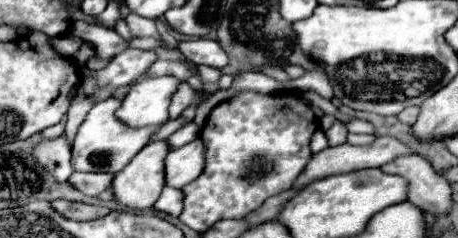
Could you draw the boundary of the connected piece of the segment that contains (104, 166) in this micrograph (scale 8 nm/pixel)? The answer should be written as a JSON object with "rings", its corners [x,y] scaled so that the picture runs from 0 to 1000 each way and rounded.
{"rings":[[[236,412],[227,429],[214,429],[192,471],[188,504],[175,521],[157,622],[157,697],[166,723],[236,723],[236,731],[262,723],[297,655],[297,639],[306,639],[306,622],[323,605],[323,580],[345,546],[341,529],[293,546],[262,521],[249,487],[258,445],[262,445],[258,412]]]}

